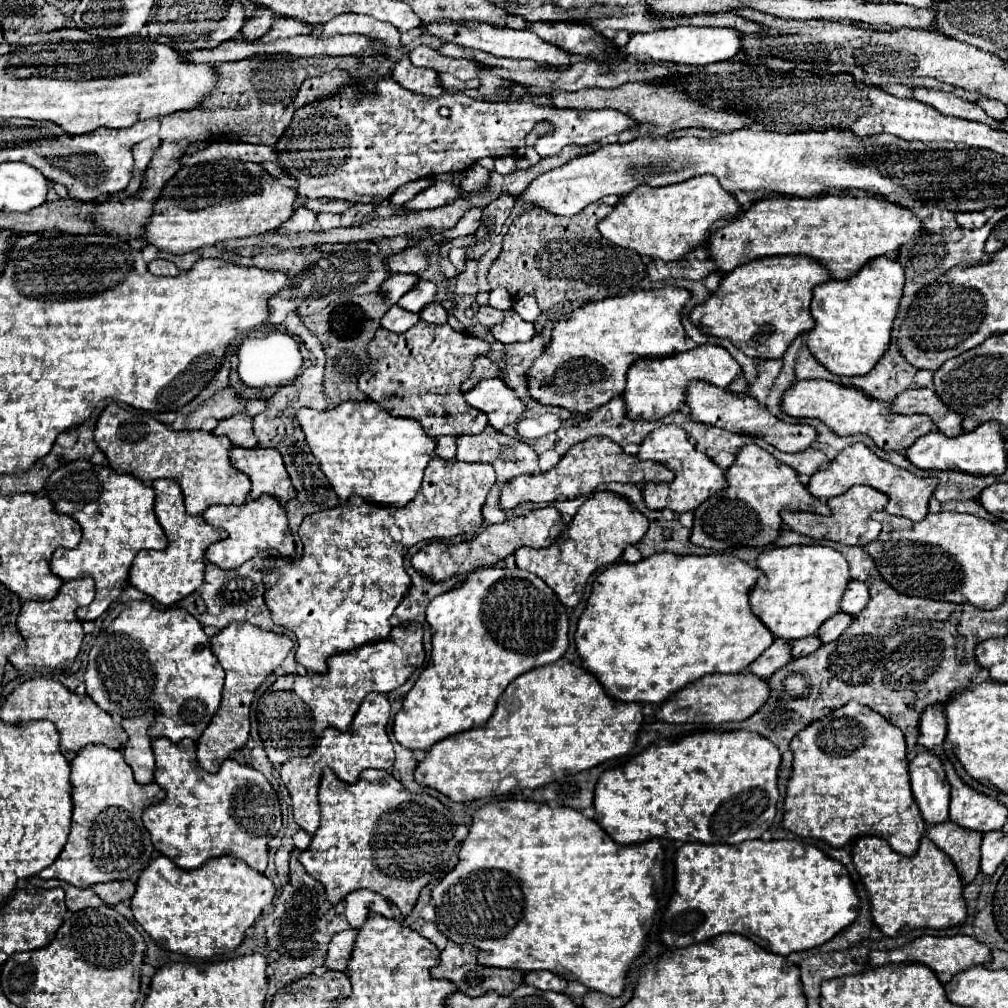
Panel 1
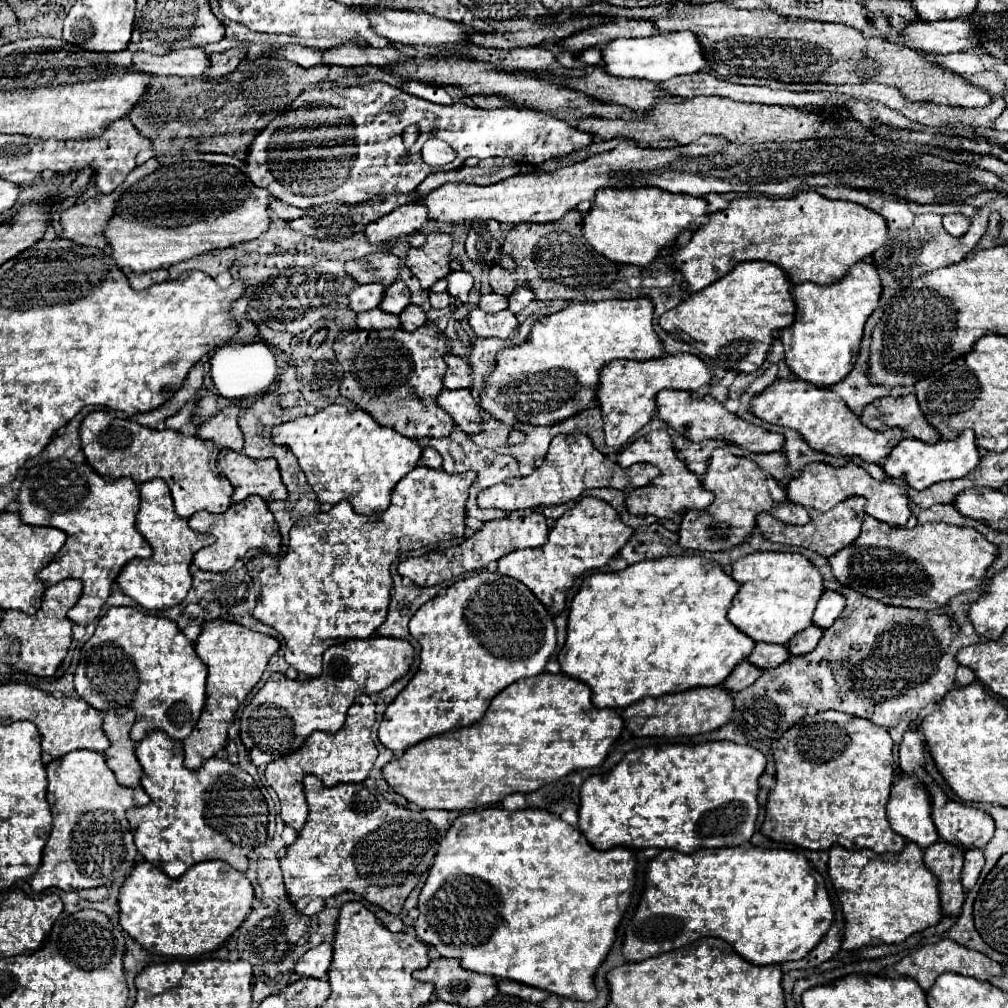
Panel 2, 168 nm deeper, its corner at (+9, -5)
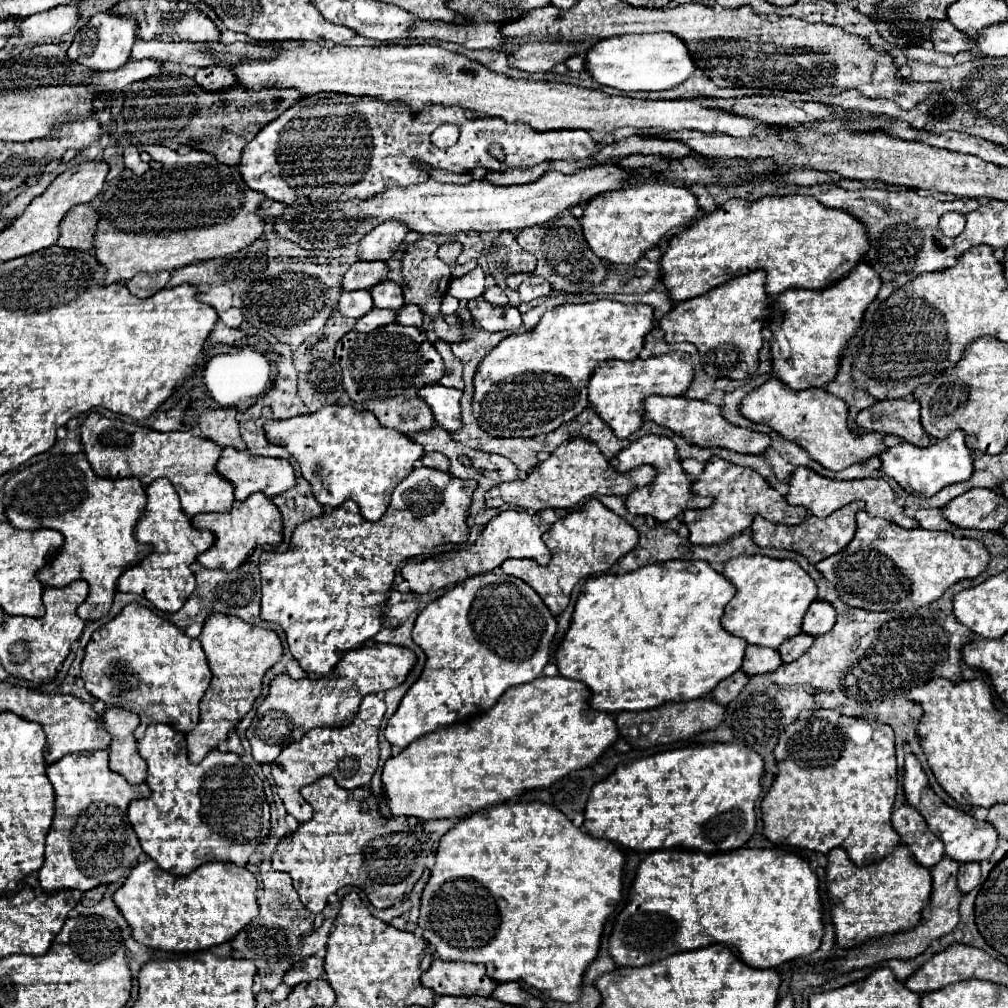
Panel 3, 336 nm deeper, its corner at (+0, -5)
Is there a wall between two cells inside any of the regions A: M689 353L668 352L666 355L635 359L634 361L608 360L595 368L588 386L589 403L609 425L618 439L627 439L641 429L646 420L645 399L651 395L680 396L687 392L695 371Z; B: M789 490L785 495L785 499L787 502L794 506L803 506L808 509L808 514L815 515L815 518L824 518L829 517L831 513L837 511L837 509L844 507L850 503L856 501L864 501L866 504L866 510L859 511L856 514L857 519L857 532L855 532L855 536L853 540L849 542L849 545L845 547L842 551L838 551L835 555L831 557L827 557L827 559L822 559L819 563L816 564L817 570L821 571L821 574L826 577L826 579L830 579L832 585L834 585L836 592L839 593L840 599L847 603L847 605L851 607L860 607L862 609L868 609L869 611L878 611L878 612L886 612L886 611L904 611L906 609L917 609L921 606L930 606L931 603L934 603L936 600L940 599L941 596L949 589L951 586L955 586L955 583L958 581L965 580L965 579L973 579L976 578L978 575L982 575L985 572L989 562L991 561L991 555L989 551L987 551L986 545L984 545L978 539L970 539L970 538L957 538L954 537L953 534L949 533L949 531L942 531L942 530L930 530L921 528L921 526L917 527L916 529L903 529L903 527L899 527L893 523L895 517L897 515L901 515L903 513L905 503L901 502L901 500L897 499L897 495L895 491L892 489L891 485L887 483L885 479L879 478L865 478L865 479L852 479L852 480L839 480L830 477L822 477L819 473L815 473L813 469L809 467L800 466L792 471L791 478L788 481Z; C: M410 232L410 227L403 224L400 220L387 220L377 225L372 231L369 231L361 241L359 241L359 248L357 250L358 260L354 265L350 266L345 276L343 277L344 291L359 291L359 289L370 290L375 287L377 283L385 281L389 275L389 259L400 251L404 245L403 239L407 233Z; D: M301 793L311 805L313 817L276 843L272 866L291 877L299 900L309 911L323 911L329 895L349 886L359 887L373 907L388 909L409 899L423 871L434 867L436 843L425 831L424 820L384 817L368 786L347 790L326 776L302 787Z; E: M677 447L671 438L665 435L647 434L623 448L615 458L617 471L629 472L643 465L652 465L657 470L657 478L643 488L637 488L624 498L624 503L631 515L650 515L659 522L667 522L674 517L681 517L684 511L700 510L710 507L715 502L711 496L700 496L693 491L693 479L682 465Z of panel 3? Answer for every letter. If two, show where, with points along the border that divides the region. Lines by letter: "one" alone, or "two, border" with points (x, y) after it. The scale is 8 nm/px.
A: one
B: two, border (866, 510), (870, 516), (880, 516), (892, 522)
C: two, border (358, 260), (379, 259), (386, 262)
D: one
E: one

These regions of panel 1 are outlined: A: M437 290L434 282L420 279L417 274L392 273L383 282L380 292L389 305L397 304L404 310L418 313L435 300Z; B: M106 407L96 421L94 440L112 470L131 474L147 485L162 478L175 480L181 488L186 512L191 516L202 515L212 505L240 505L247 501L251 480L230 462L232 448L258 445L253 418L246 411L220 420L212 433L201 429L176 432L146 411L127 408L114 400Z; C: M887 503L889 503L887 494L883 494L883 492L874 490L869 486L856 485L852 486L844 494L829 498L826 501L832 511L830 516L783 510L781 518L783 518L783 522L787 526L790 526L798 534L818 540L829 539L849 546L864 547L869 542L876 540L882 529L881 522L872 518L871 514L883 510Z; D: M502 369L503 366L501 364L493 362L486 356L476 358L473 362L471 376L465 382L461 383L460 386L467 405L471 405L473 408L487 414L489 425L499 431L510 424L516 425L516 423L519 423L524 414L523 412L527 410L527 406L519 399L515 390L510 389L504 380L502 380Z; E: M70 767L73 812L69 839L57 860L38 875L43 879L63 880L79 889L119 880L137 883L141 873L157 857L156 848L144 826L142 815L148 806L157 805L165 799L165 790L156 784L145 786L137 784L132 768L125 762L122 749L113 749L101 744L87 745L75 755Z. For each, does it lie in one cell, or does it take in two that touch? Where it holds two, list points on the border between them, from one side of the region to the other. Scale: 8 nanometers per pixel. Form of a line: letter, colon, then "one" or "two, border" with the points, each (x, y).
A: two, border (420, 279), (408, 290), (397, 303)
B: two, border (211, 433), (224, 435), (233, 447)
C: one
D: two, border (501, 377), (482, 379), (464, 393)
E: one

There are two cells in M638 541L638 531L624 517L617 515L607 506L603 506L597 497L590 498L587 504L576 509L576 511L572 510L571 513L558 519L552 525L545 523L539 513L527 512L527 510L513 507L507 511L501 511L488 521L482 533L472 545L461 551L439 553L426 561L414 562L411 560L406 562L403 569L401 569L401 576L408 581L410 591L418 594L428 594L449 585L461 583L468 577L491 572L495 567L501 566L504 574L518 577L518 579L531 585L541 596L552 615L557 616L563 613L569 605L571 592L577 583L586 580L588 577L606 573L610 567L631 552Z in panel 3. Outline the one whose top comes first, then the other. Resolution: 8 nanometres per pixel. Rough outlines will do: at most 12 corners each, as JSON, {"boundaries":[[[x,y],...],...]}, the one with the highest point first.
{"boundaries":[[[592,497],[542,539],[548,563],[510,558],[552,615],[606,573],[639,533]],[[510,508],[472,545],[406,562],[410,591],[428,594],[510,558],[546,564],[552,525]]]}

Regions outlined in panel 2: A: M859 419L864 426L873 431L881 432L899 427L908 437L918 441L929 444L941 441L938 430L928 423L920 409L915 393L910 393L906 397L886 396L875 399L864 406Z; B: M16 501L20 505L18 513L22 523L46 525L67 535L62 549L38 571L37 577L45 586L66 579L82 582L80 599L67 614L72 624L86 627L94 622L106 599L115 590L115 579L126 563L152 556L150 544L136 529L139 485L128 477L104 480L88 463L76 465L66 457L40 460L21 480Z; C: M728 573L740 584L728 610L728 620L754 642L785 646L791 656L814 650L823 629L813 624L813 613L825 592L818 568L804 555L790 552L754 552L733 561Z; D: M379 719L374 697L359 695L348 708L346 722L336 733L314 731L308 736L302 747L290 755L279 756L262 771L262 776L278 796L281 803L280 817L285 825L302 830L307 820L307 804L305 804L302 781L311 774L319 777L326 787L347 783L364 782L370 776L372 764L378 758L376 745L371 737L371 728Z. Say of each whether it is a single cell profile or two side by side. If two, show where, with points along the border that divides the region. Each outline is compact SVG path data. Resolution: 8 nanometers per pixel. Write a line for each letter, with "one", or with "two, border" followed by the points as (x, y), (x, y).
A: one
B: one
C: two, border (812, 623), (803, 630), (799, 630), (784, 645)
D: one

